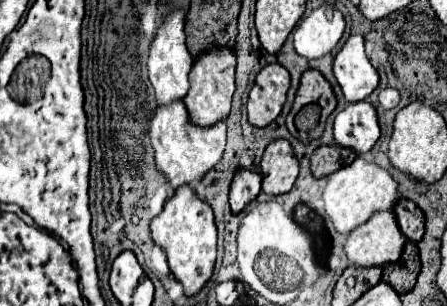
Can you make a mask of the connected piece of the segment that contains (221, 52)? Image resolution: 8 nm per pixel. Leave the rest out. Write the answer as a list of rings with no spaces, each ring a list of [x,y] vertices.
[[[226,47],[212,49],[198,57],[198,61],[190,71],[190,91],[184,97],[190,123],[198,127],[210,127],[228,117],[230,101],[234,95],[234,69],[236,69],[236,57],[232,49],[226,49]]]

